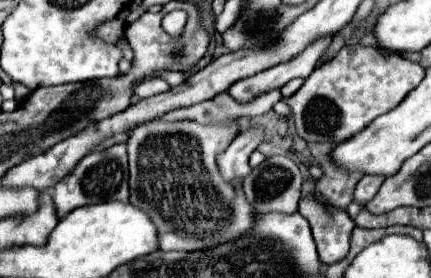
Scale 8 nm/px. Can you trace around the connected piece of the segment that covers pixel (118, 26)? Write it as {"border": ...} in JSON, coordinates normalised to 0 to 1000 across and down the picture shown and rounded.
{"border":[[[265,65],[255,79],[241,79],[223,122],[246,151],[269,151],[288,122],[288,72],[283,65]]]}

